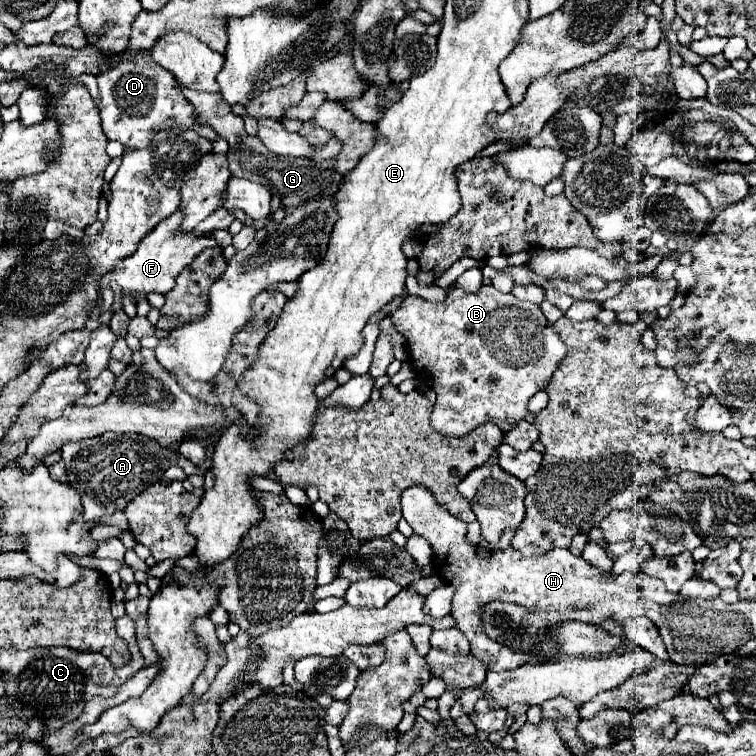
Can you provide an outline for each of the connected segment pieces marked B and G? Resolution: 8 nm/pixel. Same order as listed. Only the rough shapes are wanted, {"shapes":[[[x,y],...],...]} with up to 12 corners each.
{"shapes":[[[493,286],[405,296],[431,424],[509,432],[567,354]],[[179,84],[197,124],[229,142],[233,176],[267,186],[291,208],[329,192],[329,160],[277,156],[243,118],[219,114],[221,94]]]}

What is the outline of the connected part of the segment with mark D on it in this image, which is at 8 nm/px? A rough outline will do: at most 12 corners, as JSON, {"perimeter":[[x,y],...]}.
{"perimeter":[[143,52],[99,72],[103,132],[145,148],[191,128],[173,74]]}

